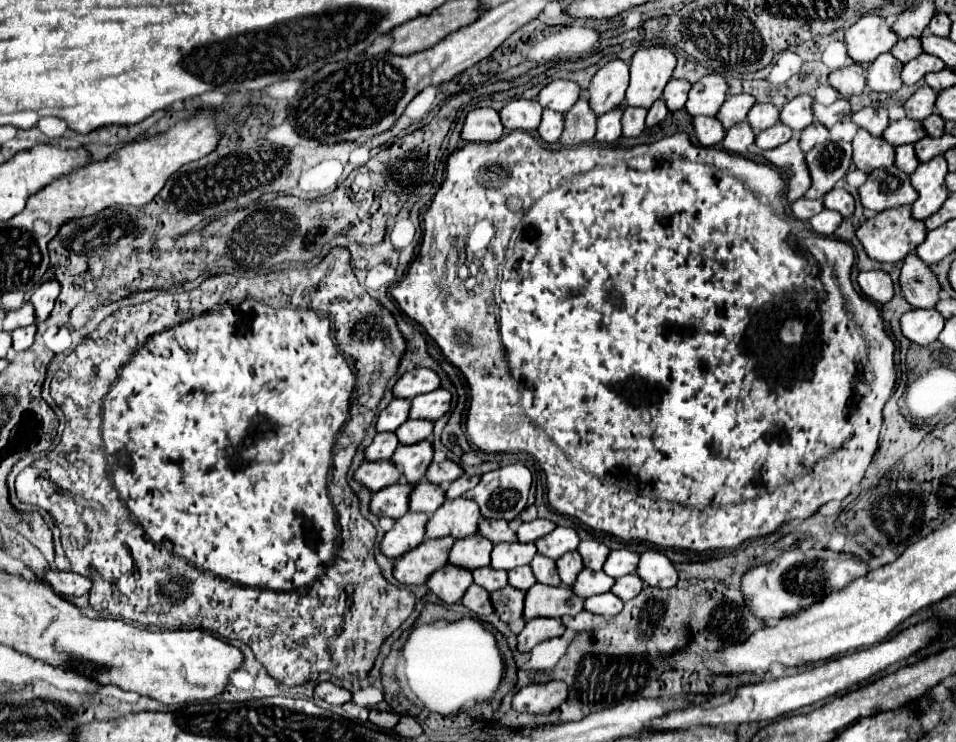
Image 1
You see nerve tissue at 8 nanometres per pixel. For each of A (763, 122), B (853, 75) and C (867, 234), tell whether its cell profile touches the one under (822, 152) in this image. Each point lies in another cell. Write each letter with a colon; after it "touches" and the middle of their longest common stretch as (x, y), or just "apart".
A: apart
B: apart
C: apart

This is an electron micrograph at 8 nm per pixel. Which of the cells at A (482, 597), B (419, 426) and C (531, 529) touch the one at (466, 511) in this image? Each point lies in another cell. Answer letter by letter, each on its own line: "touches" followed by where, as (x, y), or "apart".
A: apart
B: apart
C: apart

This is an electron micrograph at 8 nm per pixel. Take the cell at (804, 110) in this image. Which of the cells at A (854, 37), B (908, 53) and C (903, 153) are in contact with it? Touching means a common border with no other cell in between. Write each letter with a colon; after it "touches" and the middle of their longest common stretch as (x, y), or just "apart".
A: apart
B: apart
C: apart

